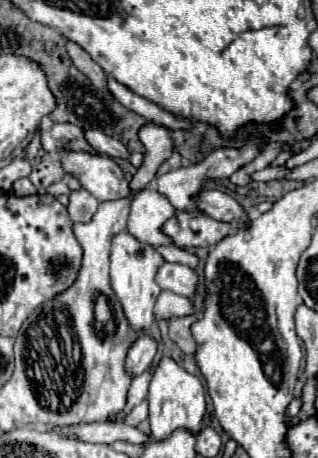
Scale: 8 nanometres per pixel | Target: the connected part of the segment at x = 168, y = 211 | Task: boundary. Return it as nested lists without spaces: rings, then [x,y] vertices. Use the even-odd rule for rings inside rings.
[[[146,188],[132,198],[130,218],[128,218],[128,232],[150,246],[170,244],[170,238],[160,232],[160,226],[174,216],[174,206],[154,188]]]

